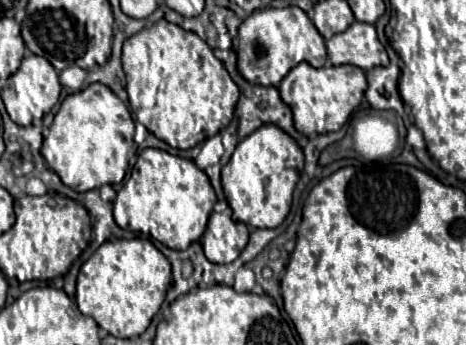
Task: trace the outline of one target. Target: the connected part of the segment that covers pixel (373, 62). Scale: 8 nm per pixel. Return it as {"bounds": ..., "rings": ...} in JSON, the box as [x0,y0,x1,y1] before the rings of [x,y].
{"bounds":[327,23,389,71],"rings":[[[351,23],[347,31],[333,35],[327,43],[327,55],[333,65],[355,65],[363,71],[387,65],[389,57],[379,43],[375,27],[369,23]]]}

